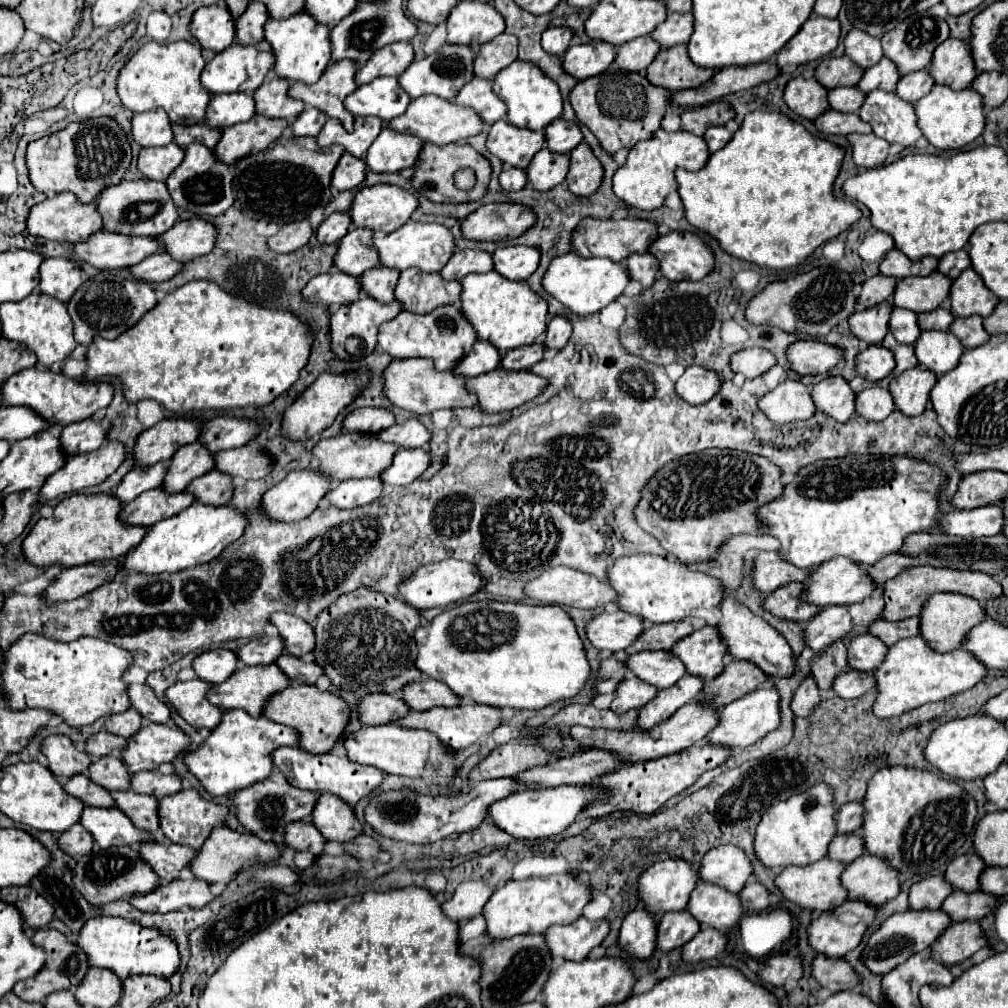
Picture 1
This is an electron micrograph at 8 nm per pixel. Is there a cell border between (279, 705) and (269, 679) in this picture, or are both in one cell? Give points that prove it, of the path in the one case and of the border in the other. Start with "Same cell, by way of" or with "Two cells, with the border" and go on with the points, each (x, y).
Two cells, with the border (264, 716), (264, 710), (265, 707), (267, 707), (267, 705), (269, 704), (270, 698), (286, 690), (286, 688), (288, 688), (288, 686), (291, 683)

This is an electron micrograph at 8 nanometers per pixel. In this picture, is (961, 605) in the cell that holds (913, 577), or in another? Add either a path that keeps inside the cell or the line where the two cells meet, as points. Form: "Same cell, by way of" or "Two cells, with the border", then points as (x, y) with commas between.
Two cells, with the border (919, 617), (924, 609), (924, 604), (927, 604), (927, 601), (934, 594), (964, 594), (964, 596), (971, 596), (979, 600), (982, 604)

